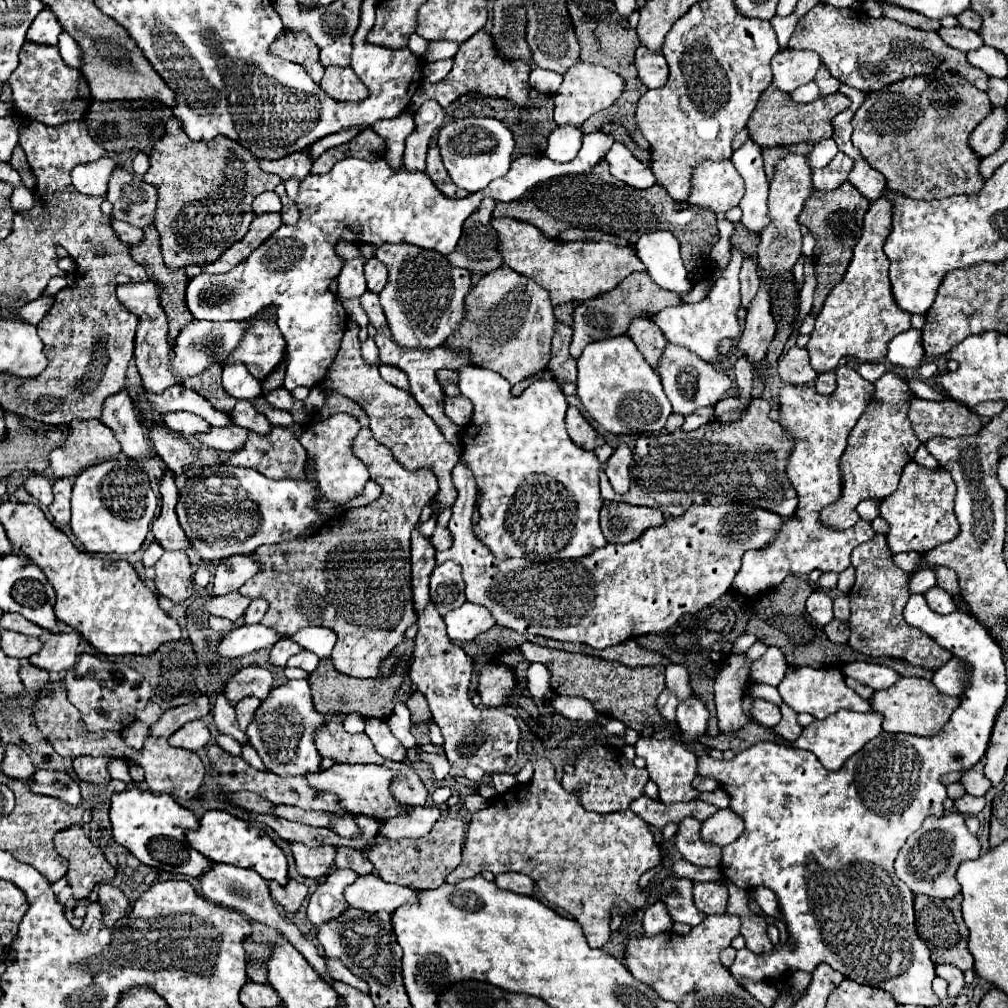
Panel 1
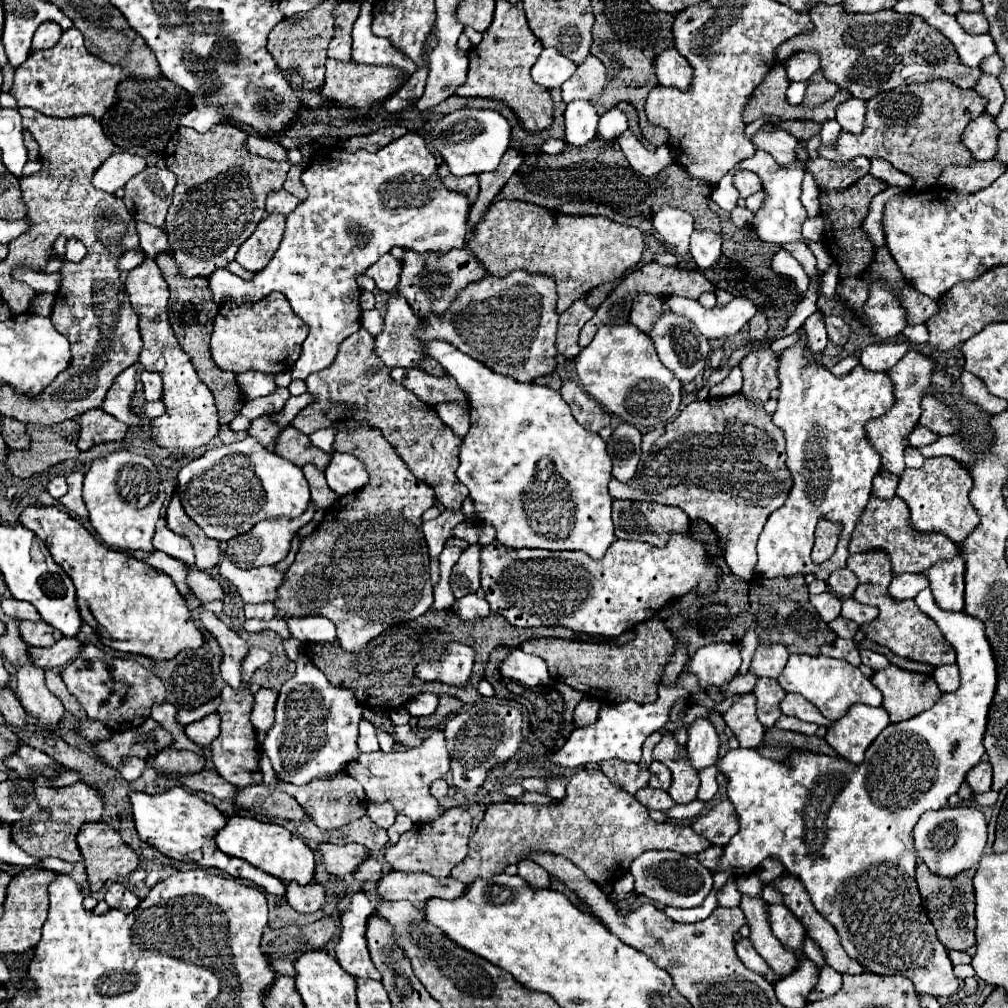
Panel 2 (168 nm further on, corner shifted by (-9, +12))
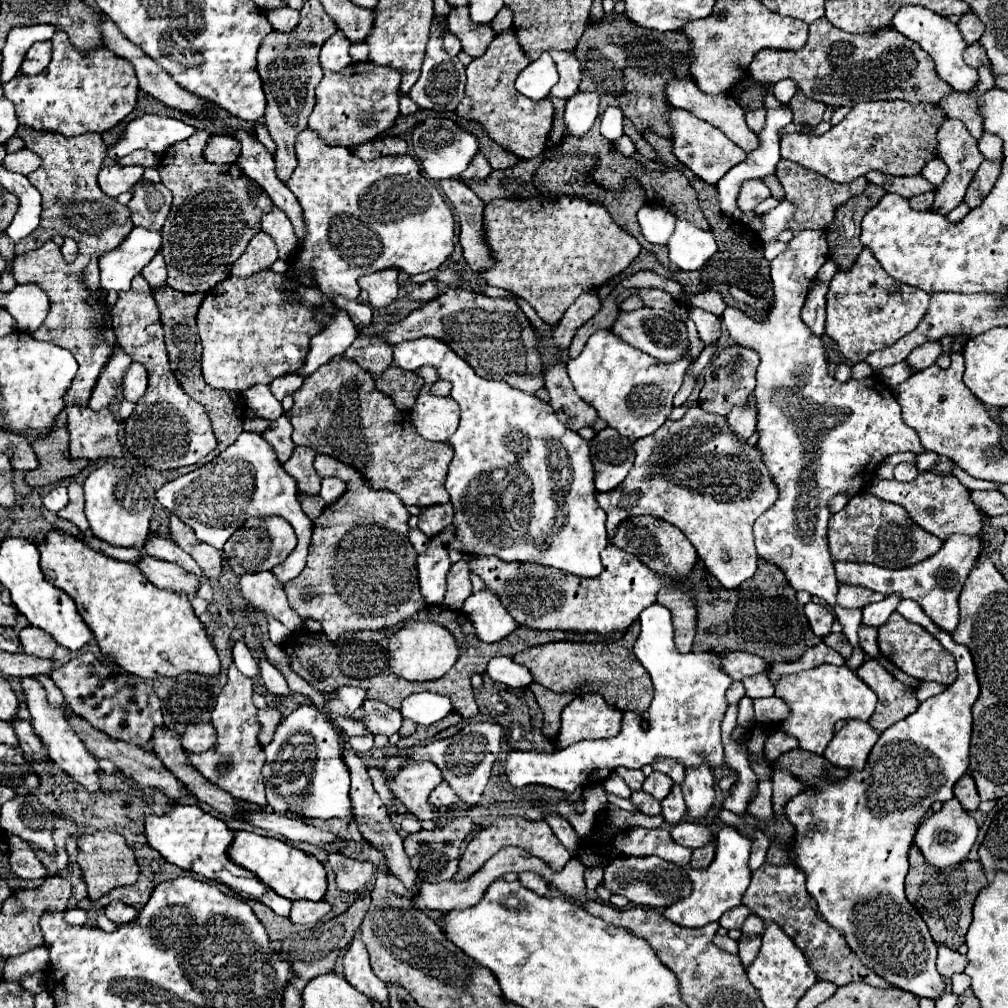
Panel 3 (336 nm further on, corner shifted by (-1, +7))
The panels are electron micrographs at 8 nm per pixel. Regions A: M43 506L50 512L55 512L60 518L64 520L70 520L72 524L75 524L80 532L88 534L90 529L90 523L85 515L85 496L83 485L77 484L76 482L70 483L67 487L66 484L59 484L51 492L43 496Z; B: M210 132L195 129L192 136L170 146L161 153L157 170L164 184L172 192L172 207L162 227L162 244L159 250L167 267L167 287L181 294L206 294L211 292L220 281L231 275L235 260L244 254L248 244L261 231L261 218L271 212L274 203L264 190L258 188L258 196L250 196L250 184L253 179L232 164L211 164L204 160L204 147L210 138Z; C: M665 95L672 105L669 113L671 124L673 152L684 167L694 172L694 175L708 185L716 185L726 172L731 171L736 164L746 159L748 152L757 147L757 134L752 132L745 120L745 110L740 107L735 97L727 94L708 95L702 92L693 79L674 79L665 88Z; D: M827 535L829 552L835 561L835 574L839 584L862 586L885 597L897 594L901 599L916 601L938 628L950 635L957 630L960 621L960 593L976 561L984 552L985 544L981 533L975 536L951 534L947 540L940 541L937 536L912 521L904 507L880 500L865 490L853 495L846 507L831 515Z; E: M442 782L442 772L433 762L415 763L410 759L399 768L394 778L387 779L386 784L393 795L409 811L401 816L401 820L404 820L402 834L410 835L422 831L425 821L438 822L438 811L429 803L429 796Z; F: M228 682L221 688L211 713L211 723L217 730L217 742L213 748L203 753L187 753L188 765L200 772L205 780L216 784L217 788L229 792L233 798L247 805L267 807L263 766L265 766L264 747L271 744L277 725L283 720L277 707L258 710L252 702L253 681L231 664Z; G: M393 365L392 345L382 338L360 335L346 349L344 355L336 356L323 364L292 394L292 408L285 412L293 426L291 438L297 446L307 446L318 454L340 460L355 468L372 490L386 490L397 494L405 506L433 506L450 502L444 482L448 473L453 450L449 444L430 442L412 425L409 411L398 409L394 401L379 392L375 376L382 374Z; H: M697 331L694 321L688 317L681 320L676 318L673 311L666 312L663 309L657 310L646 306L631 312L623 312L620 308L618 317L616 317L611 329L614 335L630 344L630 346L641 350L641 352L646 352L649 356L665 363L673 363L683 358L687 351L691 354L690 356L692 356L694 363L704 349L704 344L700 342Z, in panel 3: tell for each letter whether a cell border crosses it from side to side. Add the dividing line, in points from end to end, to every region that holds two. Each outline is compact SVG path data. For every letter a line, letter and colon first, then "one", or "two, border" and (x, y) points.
A: two, border (67, 487), (68, 503), (56, 512)
B: one
C: two, border (672, 107), (684, 109), (705, 122), (713, 124), (746, 153)
D: two, border (943, 541), (934, 553), (910, 566), (891, 568), (861, 561), (835, 561)
E: one
F: two, border (259, 710), (256, 713), (260, 724), (258, 740), (263, 747)
G: two, border (343, 355), (353, 359), (374, 376)
H: two, border (684, 320), (683, 324), (686, 329), (688, 350)

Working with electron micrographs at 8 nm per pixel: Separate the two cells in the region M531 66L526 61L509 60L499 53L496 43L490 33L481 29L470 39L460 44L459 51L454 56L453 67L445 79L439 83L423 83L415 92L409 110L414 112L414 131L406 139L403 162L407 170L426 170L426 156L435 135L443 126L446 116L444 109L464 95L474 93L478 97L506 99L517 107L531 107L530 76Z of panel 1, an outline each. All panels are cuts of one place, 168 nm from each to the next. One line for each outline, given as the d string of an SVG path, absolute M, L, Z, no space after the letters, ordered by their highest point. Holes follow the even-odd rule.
M481 29L470 39L460 44L459 51L454 56L453 67L445 79L439 83L423 83L415 92L409 110L414 112L425 101L435 100L443 109L447 109L451 103L464 95L474 93L478 97L506 99L517 107L531 107L530 76L531 66L526 61L509 60L499 53L496 43L493 42L490 33Z
M435 100L423 102L414 111L414 131L406 139L403 162L407 170L426 170L426 156L435 135L443 126L444 109Z

